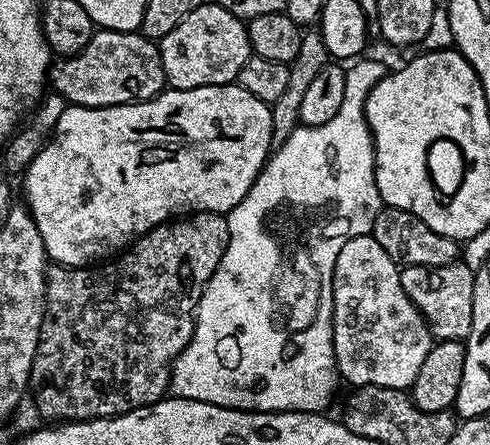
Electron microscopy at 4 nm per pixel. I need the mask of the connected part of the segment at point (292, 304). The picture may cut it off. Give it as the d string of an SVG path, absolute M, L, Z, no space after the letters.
M361 58L352 66L345 68L345 81L347 86L343 90L343 106L331 118L331 122L323 122L323 126L307 128L299 126L265 161L261 173L251 186L251 190L227 214L229 221L229 241L227 250L219 262L213 277L205 283L205 289L201 295L201 301L197 307L197 325L193 331L191 342L179 354L179 358L173 363L171 378L169 379L169 392L179 400L194 400L195 402L211 402L215 406L224 408L240 408L246 412L320 412L326 411L329 404L329 395L339 385L339 373L335 362L335 350L333 349L333 271L335 270L335 258L339 258L339 250L350 238L368 236L375 226L375 218L383 207L383 201L377 183L375 182L375 170L373 164L373 133L369 131L369 123L365 117L365 103L371 94L371 90L387 74L377 60L365 60Z

